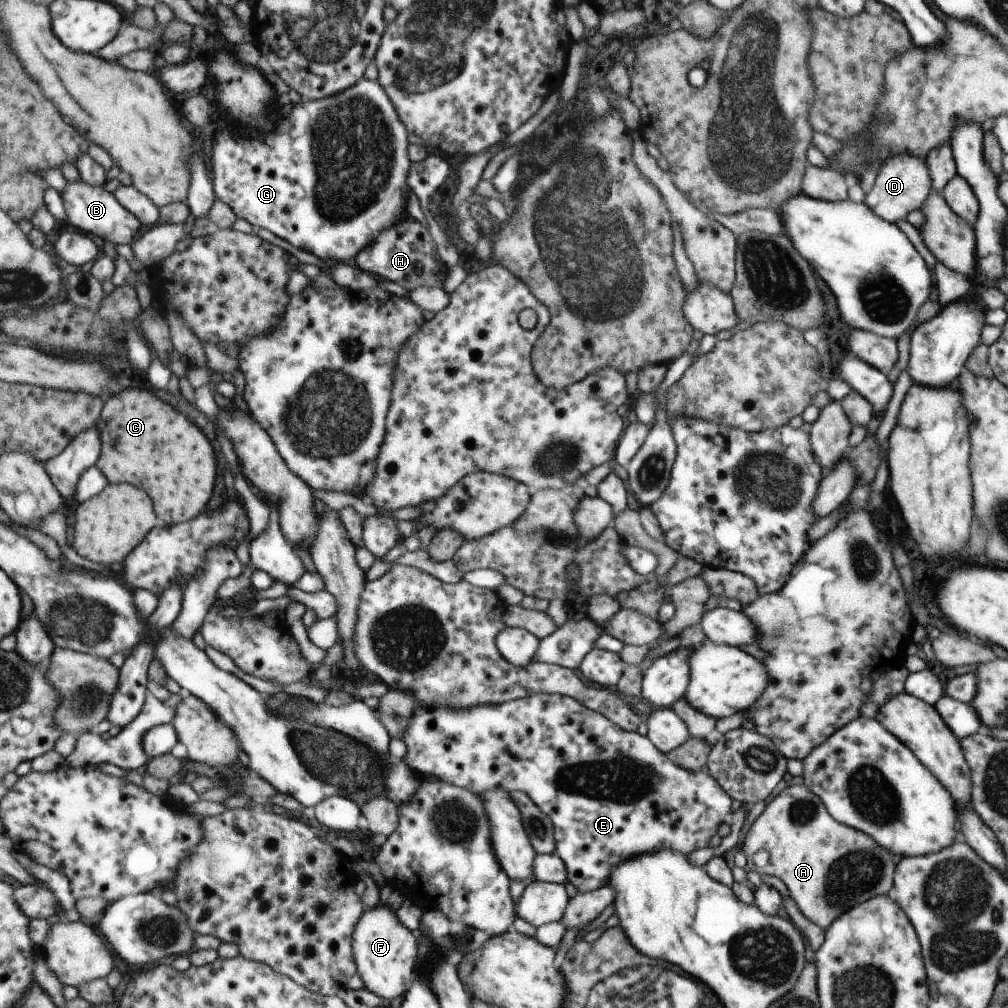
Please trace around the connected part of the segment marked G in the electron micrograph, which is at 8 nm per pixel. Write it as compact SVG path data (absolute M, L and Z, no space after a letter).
M361 78L351 89L339 93L333 98L323 98L317 102L301 102L301 104L285 104L281 108L281 120L277 122L277 128L273 132L263 132L263 136L243 136L235 128L225 128L215 136L215 144L212 146L212 183L215 194L219 200L223 200L233 208L239 218L248 221L253 228L266 228L279 238L286 240L293 246L297 246L305 252L310 252L321 261L330 264L337 262L352 262L360 250L371 244L373 238L393 226L401 217L406 216L405 202L409 194L408 173L410 158L407 158L407 128L400 121L391 99L385 94L383 87L376 80Z

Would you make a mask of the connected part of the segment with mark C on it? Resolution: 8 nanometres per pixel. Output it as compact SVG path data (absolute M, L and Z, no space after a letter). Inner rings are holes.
M131 387L125 388L105 401L101 418L96 426L99 428L103 442L97 466L103 470L110 484L129 482L133 486L141 486L147 494L153 496L153 502L157 506L157 516L165 520L160 523L173 526L173 524L189 522L205 510L217 482L217 458L209 438L187 416L177 412L171 404L163 402L155 392L153 394L139 387Z

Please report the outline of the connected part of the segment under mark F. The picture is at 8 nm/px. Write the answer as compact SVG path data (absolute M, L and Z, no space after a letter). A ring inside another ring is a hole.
M381 900L371 909L366 909L363 917L355 926L352 937L352 954L355 956L357 974L363 982L365 990L375 994L377 998L389 1002L399 998L405 992L405 982L413 976L413 966L417 958L417 941L409 930L405 930L395 916L385 908L386 901Z

